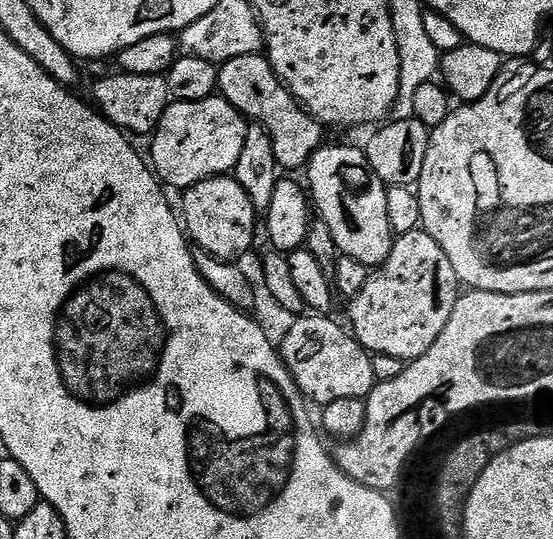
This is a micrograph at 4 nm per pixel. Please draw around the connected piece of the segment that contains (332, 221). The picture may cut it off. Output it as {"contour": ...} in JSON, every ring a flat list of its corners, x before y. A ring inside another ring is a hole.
{"contour":[[324,145,311,154,305,168,309,199,318,218,329,225,339,255,353,257,368,269,374,269,387,260,396,241,389,225,387,187,372,175,366,154,355,147]]}

